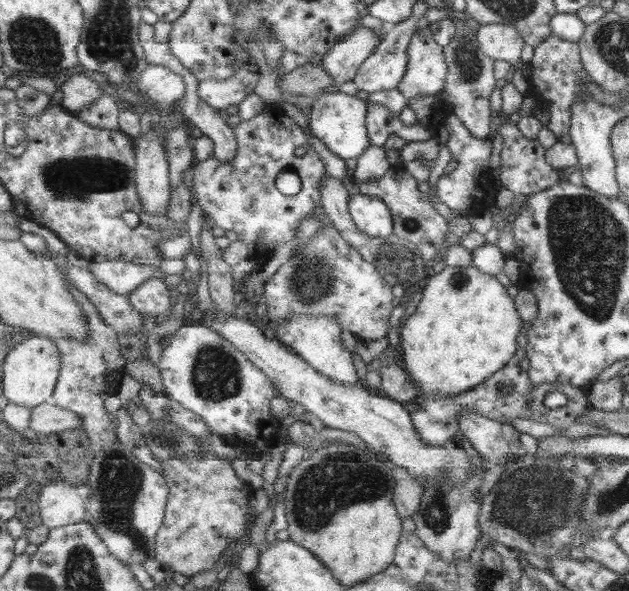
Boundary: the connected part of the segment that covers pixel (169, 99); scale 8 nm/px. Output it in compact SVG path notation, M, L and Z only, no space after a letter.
M149 65L138 82L138 88L151 101L170 108L186 97L185 80L164 65Z

